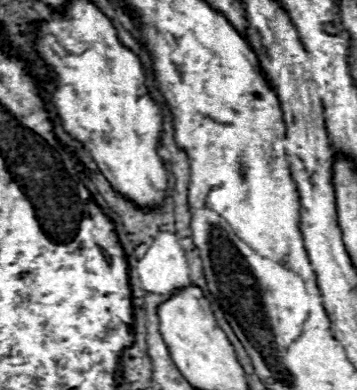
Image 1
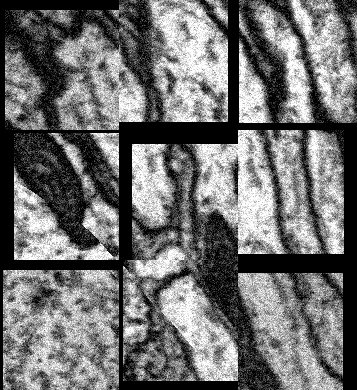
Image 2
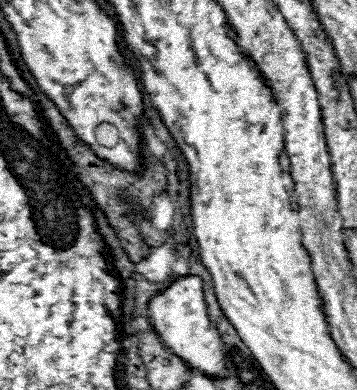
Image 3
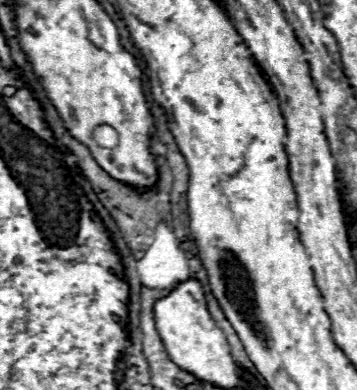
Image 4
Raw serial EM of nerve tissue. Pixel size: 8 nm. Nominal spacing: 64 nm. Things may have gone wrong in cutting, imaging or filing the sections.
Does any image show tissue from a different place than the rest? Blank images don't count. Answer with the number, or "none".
none

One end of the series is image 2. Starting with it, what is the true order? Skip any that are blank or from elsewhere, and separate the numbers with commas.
2, 1, 4, 3

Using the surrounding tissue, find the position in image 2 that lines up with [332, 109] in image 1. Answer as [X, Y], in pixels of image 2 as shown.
[323, 94]

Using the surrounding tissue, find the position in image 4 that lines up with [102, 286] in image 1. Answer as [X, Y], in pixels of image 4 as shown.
[102, 286]

